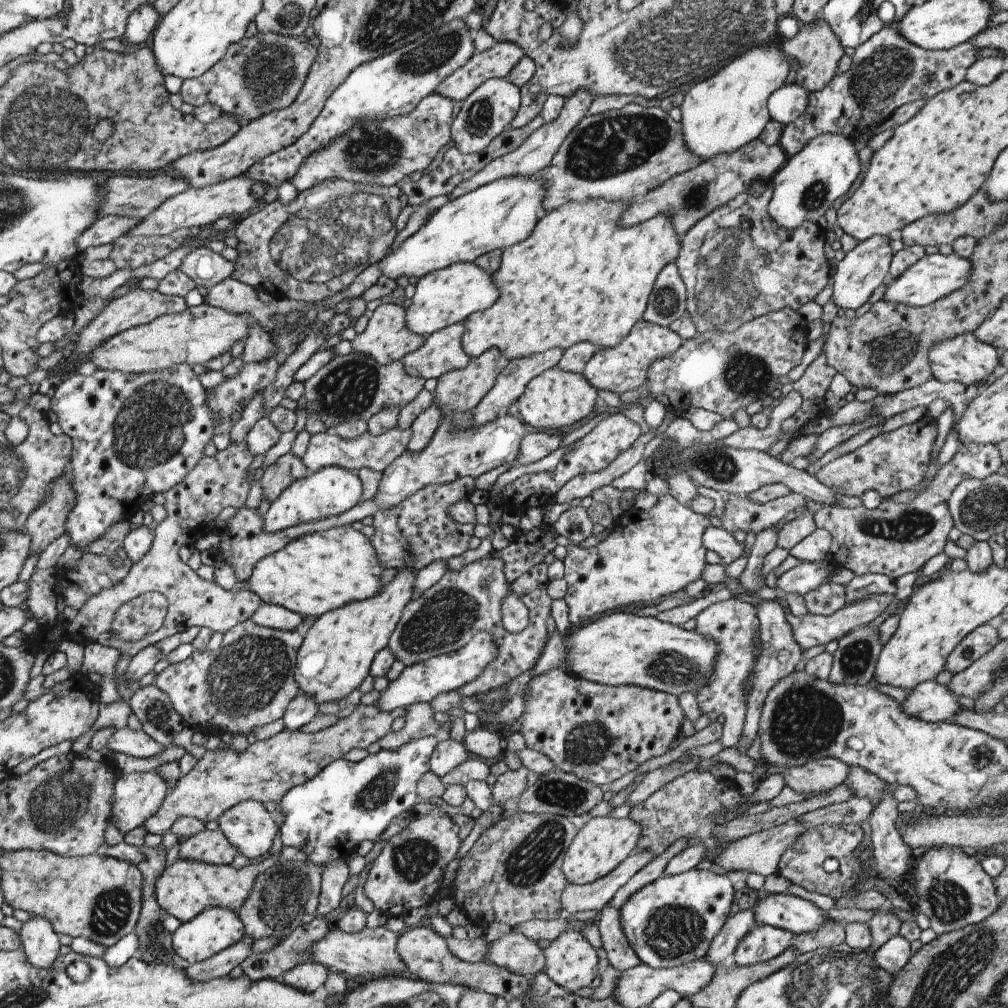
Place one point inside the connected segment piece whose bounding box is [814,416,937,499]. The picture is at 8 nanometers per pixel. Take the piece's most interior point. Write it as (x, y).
(889, 463)

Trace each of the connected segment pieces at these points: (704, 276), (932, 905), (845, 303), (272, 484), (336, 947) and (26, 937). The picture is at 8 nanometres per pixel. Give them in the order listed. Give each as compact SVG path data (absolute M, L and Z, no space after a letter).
M768 182L765 184L764 192L761 195L753 195L752 193L742 193L736 195L726 204L720 205L715 211L708 213L702 220L692 225L692 228L683 234L681 238L681 249L677 256L675 265L687 288L687 312L692 317L698 328L698 333L712 332L712 329L720 329L724 332L733 332L738 329L741 324L748 322L756 317L779 311L783 308L791 308L797 311L803 304L813 301L819 292L829 284L831 266L826 259L824 252L824 244L826 244L826 231L817 223L811 220L800 224L796 228L789 229L775 223L775 220L769 215L768 205L773 195L773 184Z
M949 845L932 846L917 852L914 859L911 874L916 891L915 912L928 916L936 934L978 924L1000 908L1002 901L998 898L993 878L988 876L978 856L971 851Z
M898 233L871 236L862 242L858 242L855 248L847 252L844 259L838 262L831 298L841 311L852 308L861 312L867 307L868 298L872 296L872 292L889 279L889 266L894 256L890 241L896 236L898 236Z
M288 451L259 472L258 478L261 479L263 497L272 502L289 484L292 484L293 480L304 478L308 473L309 470L303 460Z
M338 926L330 927L318 942L311 946L311 960L323 964L329 970L336 970L345 976L372 978L385 975L410 975L403 959L397 953L397 940L402 932L395 933L386 927L364 927L359 933L347 933Z
M34 915L18 930L27 959L39 969L49 967L59 955L60 940L47 918Z

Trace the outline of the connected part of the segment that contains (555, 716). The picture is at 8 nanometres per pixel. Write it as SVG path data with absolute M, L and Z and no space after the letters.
M553 668L548 672L540 673L532 677L527 683L527 689L528 694L522 696L524 706L522 724L520 724L519 730L524 737L527 748L538 751L539 753L544 753L544 756L547 756L560 771L575 774L578 778L590 781L599 787L604 786L604 784L610 784L610 782L614 782L614 780L618 780L618 778L622 778L624 774L636 770L640 764L646 762L646 760L650 760L650 758L654 758L654 756L662 756L662 754L668 750L668 745L671 741L674 738L676 739L678 734L680 734L680 726L684 712L682 711L682 707L680 707L677 696L665 693L664 691L642 688L636 685L601 685L573 677L570 673L564 672L561 668Z

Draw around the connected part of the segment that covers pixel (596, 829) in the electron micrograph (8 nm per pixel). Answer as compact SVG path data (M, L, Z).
M612 815L590 818L577 833L568 847L562 872L569 883L585 885L613 871L637 848L642 827L630 817L614 818Z

